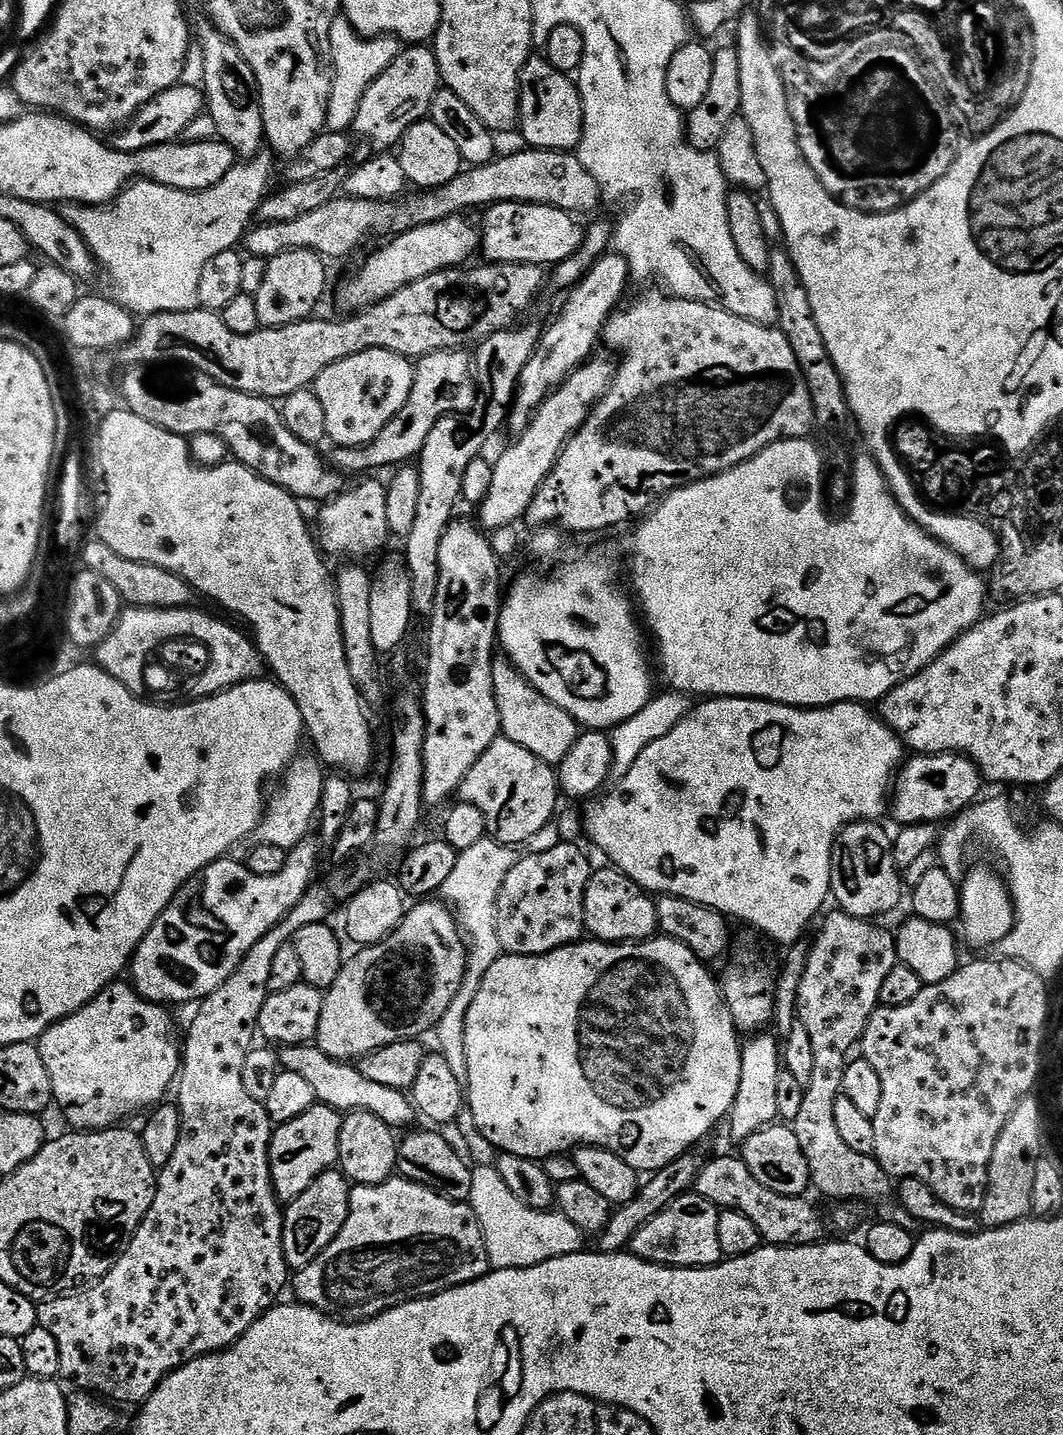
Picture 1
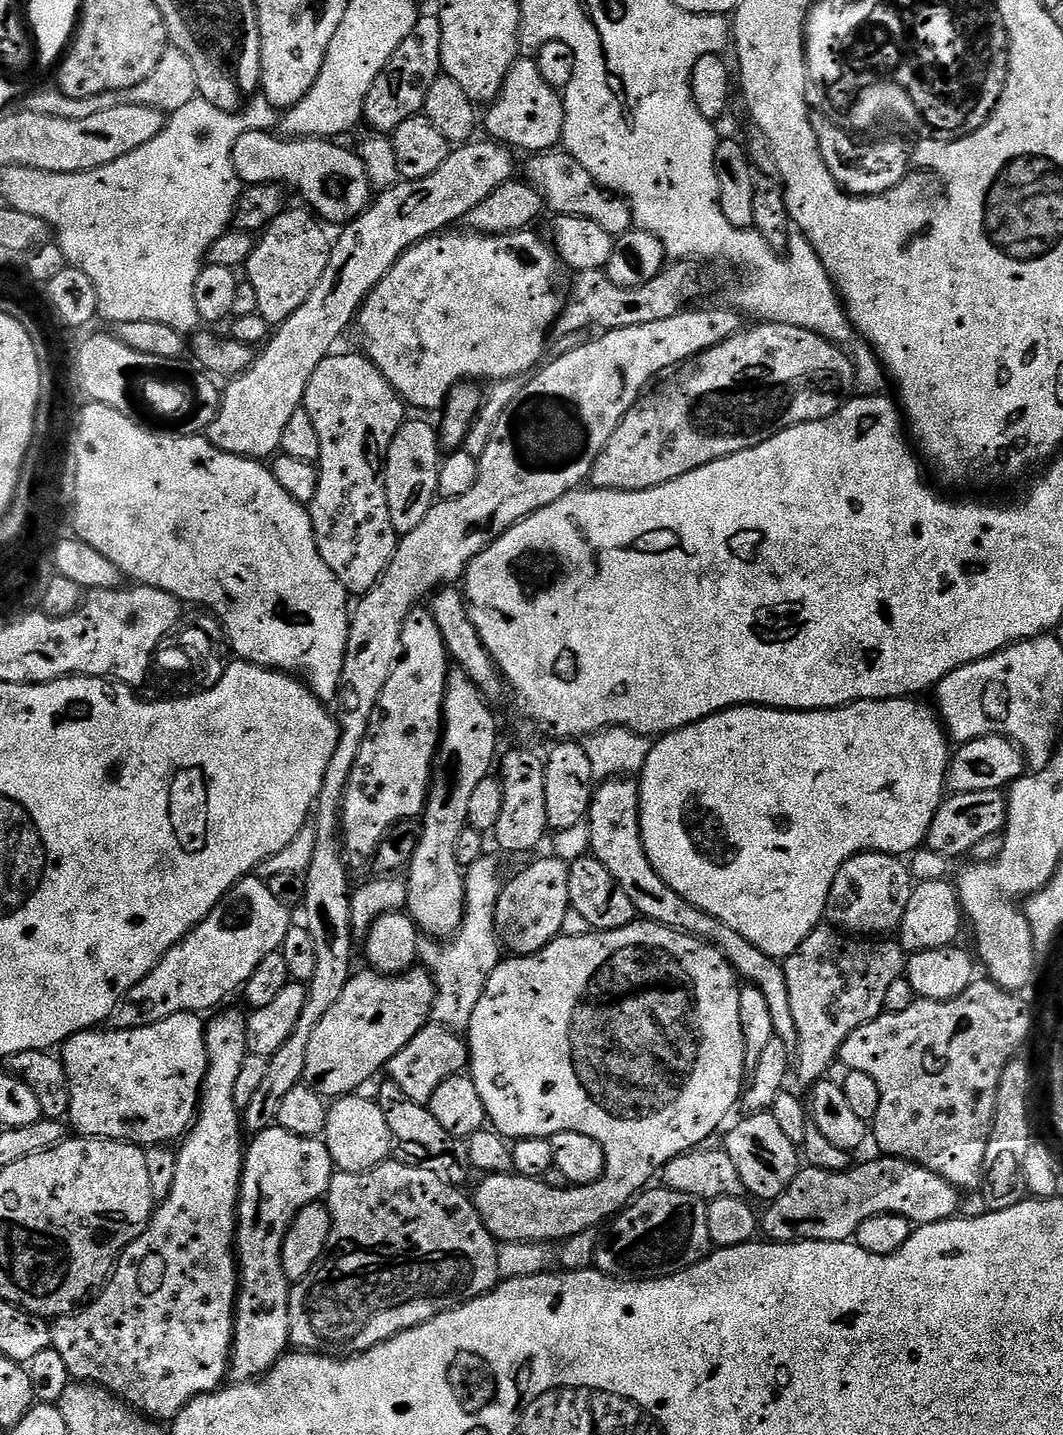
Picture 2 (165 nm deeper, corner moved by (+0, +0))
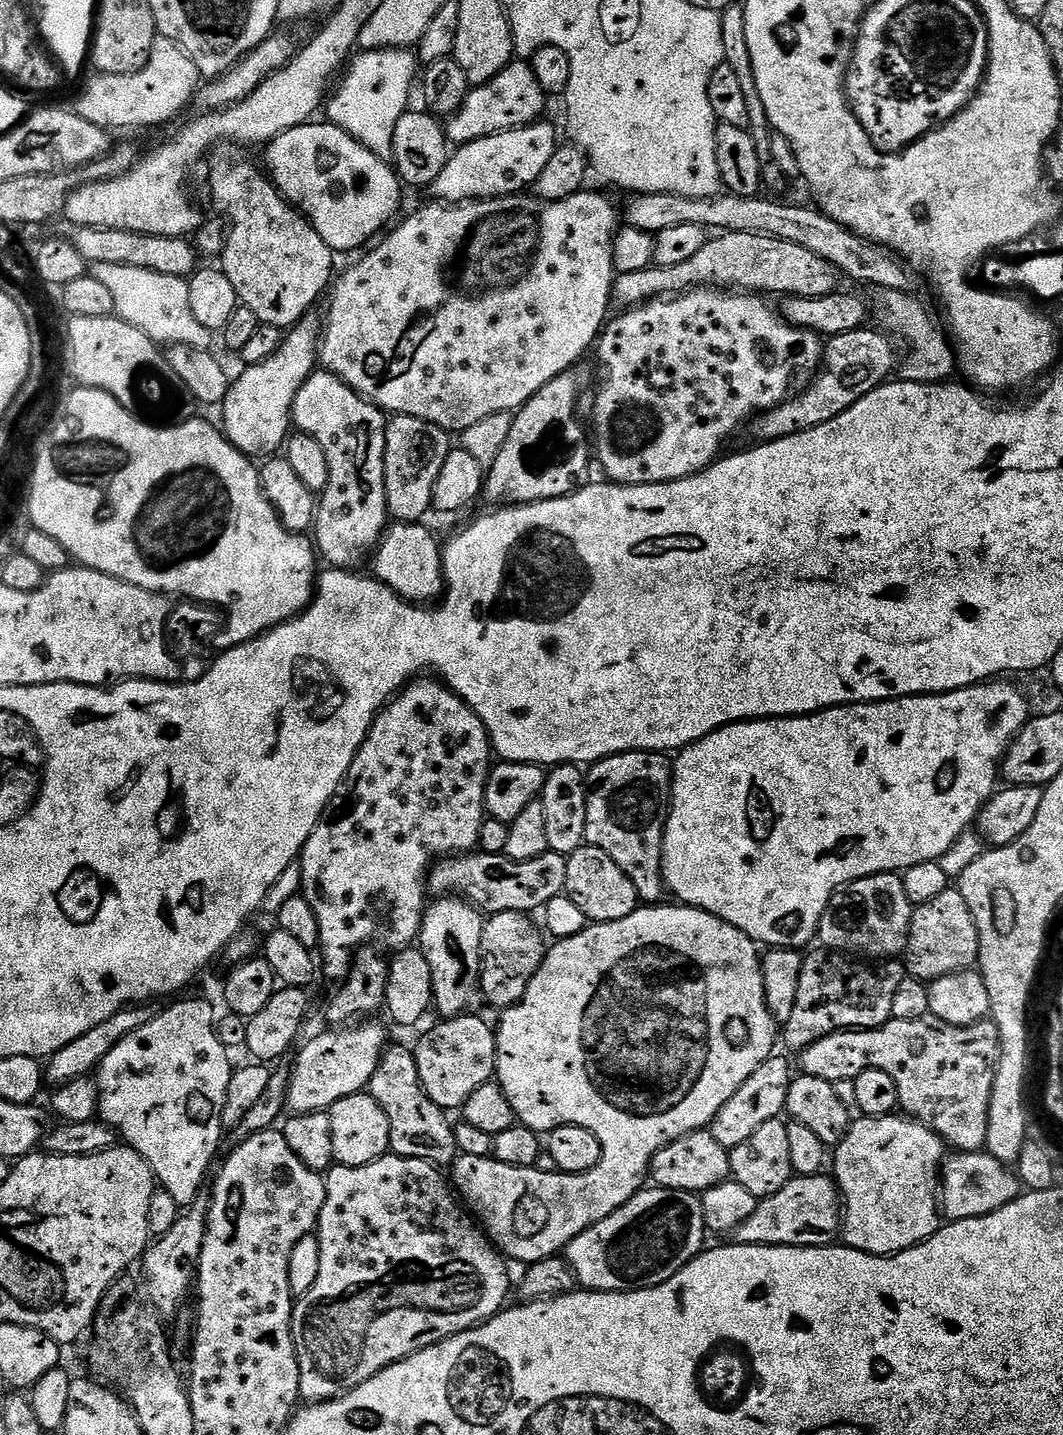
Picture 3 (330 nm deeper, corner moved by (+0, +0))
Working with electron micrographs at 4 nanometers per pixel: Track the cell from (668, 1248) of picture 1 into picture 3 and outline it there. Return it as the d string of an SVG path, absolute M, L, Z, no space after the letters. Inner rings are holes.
M645 1186L614 1214L568 1243L566 1259L581 1289L633 1292L653 1288L678 1274L705 1247L702 1202L695 1192Z

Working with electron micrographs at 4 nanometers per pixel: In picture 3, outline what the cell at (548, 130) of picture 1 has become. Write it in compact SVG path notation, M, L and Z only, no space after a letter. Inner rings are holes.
M513 59L490 82L477 84L469 91L468 96L460 104L457 112L446 120L446 135L449 145L469 144L478 138L486 138L495 132L505 132L521 128L527 124L535 124L544 112L546 93L538 86L538 78L534 78L531 63L523 59Z

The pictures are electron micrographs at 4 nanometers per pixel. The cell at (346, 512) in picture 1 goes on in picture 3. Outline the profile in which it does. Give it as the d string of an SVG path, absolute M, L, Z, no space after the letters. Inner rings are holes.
M317 370L294 398L292 423L299 431L306 433L326 454L326 466L330 482L326 490L319 493L314 521L314 548L325 565L345 570L359 569L359 564L369 559L370 553L380 543L380 537L389 523L388 503L384 489L384 451L388 420L385 413L375 404L359 396L349 384L327 370Z

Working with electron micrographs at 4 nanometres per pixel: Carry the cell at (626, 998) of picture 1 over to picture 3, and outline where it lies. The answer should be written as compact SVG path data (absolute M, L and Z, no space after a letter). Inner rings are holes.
M661 903L659 906L640 906L626 918L618 922L606 922L605 924L589 923L581 932L573 936L567 936L565 940L556 940L545 951L544 961L540 968L530 978L526 986L524 997L516 1004L503 1009L500 1025L495 1025L496 1034L496 1074L495 1083L506 1094L506 1102L514 1110L517 1121L525 1124L530 1130L541 1134L553 1132L561 1128L563 1124L570 1126L582 1126L598 1138L602 1146L602 1158L598 1166L582 1174L570 1174L569 1172L556 1171L554 1174L546 1174L542 1170L534 1168L505 1168L503 1166L472 1166L476 1168L451 1169L450 1183L459 1199L470 1209L481 1228L486 1230L486 1235L495 1244L497 1249L509 1260L521 1260L530 1265L542 1258L563 1253L568 1243L578 1234L582 1234L590 1226L602 1222L618 1206L626 1206L634 1194L645 1187L645 1177L649 1175L652 1159L658 1150L662 1150L670 1142L682 1138L691 1132L699 1132L707 1129L712 1119L738 1094L742 1082L762 1066L768 1057L773 1055L775 1044L778 1044L778 1025L776 1019L770 1014L766 1006L766 990L762 986L762 959L761 949L756 941L742 934L730 922L718 918L709 912L703 912L701 908L689 908L677 906L675 903Z

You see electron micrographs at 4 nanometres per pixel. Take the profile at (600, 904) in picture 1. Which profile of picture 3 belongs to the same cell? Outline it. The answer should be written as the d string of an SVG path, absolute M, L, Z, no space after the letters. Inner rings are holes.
M585 844L583 848L571 852L567 859L564 892L572 900L573 908L582 910L585 921L593 924L618 922L636 911L641 903L638 890L634 890L634 882L622 874L618 862L614 862L606 850Z

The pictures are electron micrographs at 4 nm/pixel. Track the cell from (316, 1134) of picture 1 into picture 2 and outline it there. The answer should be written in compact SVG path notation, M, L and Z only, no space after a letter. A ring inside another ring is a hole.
M275 1126L264 1128L251 1137L244 1153L244 1174L240 1179L240 1210L236 1221L236 1259L240 1273L240 1291L236 1297L236 1333L232 1339L232 1359L228 1376L235 1383L258 1380L289 1351L290 1281L282 1266L282 1246L294 1218L306 1206L323 1201L332 1181L334 1165L323 1139L290 1134Z

